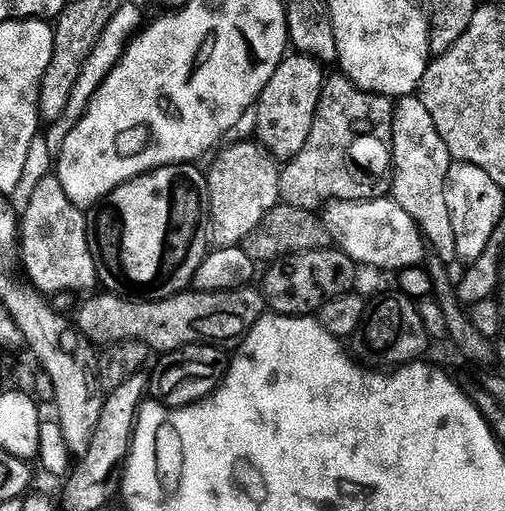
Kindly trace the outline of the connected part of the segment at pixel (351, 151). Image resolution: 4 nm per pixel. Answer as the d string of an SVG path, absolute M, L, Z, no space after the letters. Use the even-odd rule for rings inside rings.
M341 71L331 72L322 84L308 143L282 169L281 200L318 211L330 201L375 201L387 196L394 184L394 106L391 98L356 87Z

